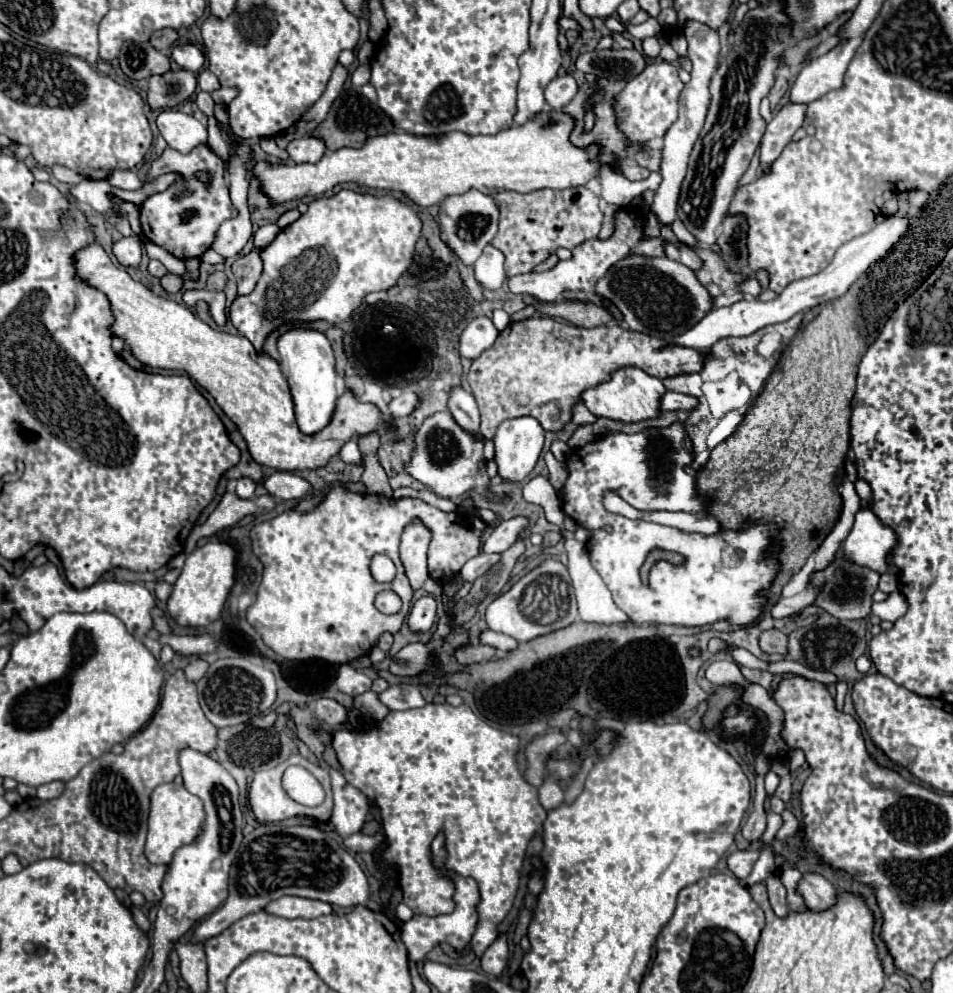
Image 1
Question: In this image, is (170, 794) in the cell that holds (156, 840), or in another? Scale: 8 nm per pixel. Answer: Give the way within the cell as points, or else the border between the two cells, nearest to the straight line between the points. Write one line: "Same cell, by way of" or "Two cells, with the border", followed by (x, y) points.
Same cell, by way of (157, 807)

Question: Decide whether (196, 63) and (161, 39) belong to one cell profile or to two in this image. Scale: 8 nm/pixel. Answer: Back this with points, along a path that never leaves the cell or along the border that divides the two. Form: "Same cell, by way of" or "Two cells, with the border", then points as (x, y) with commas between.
Two cells, with the border (168, 52), (170, 48), (174, 46), (174, 44), (179, 42)

